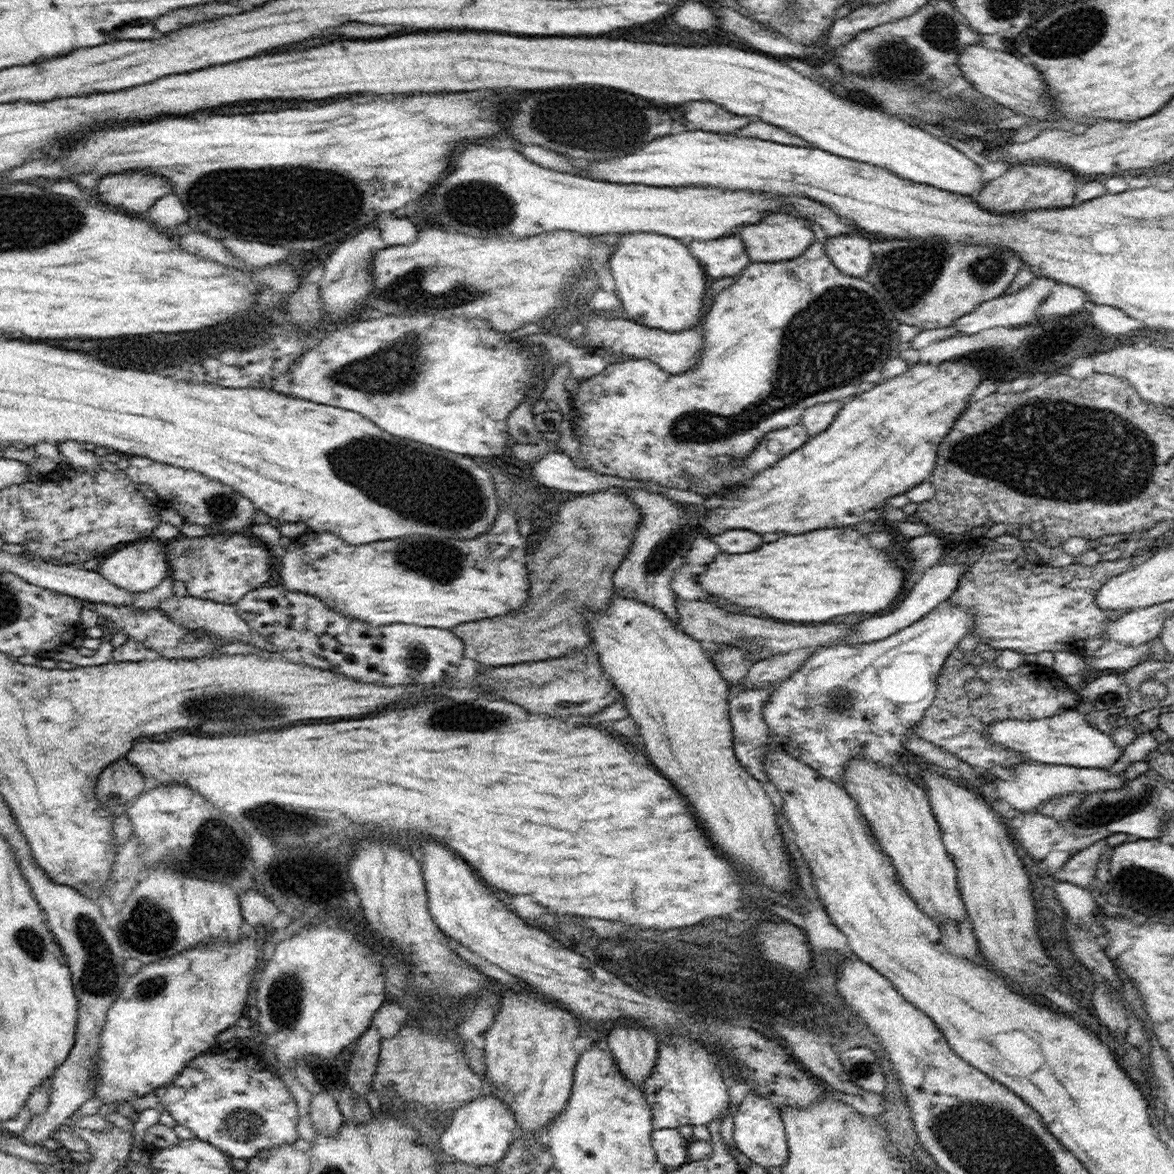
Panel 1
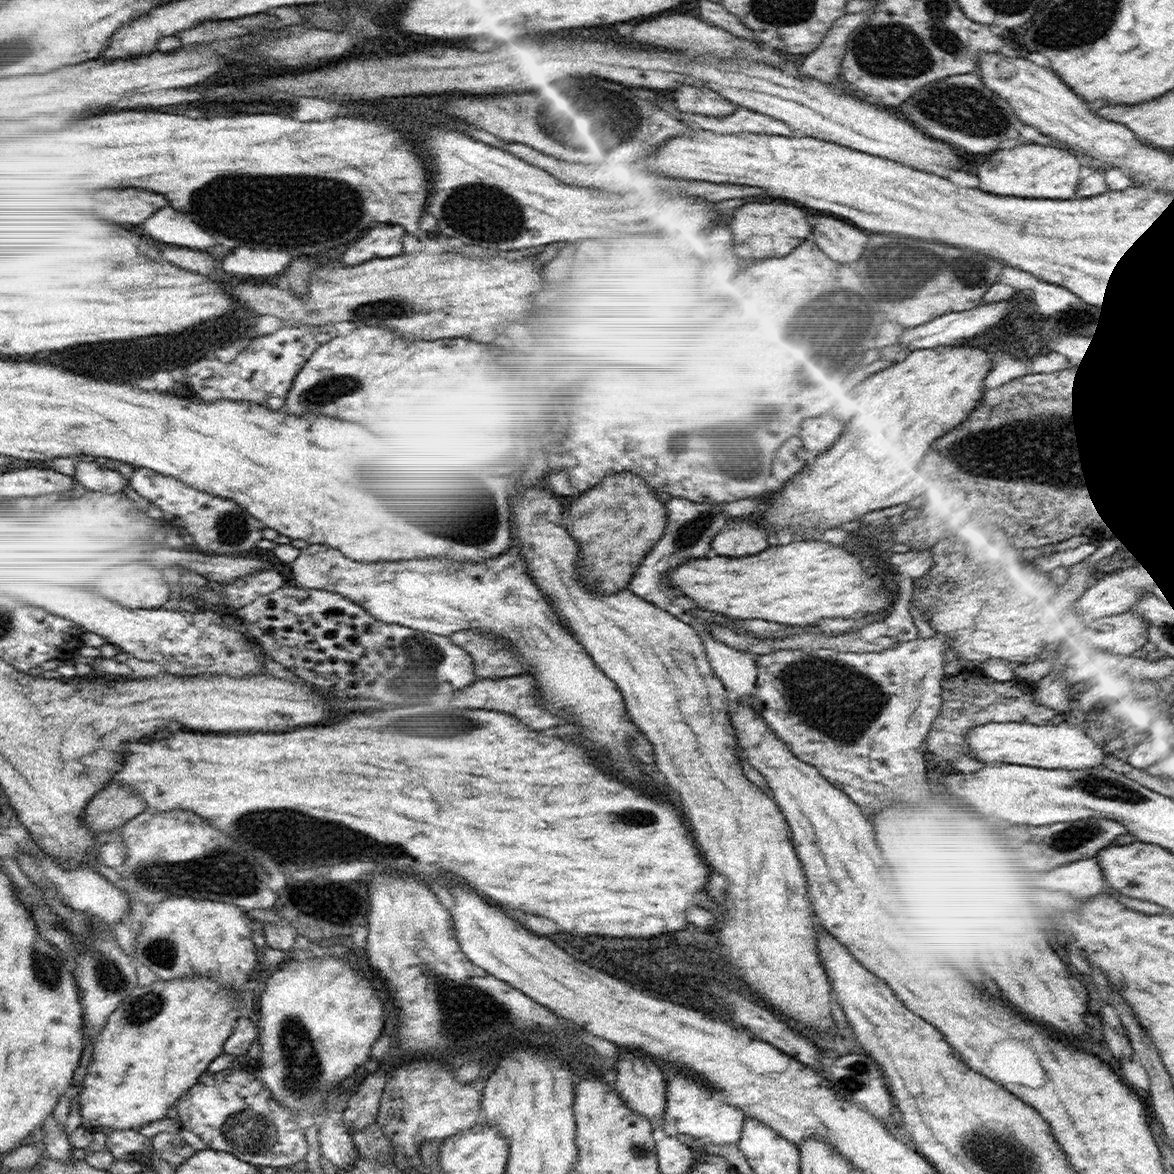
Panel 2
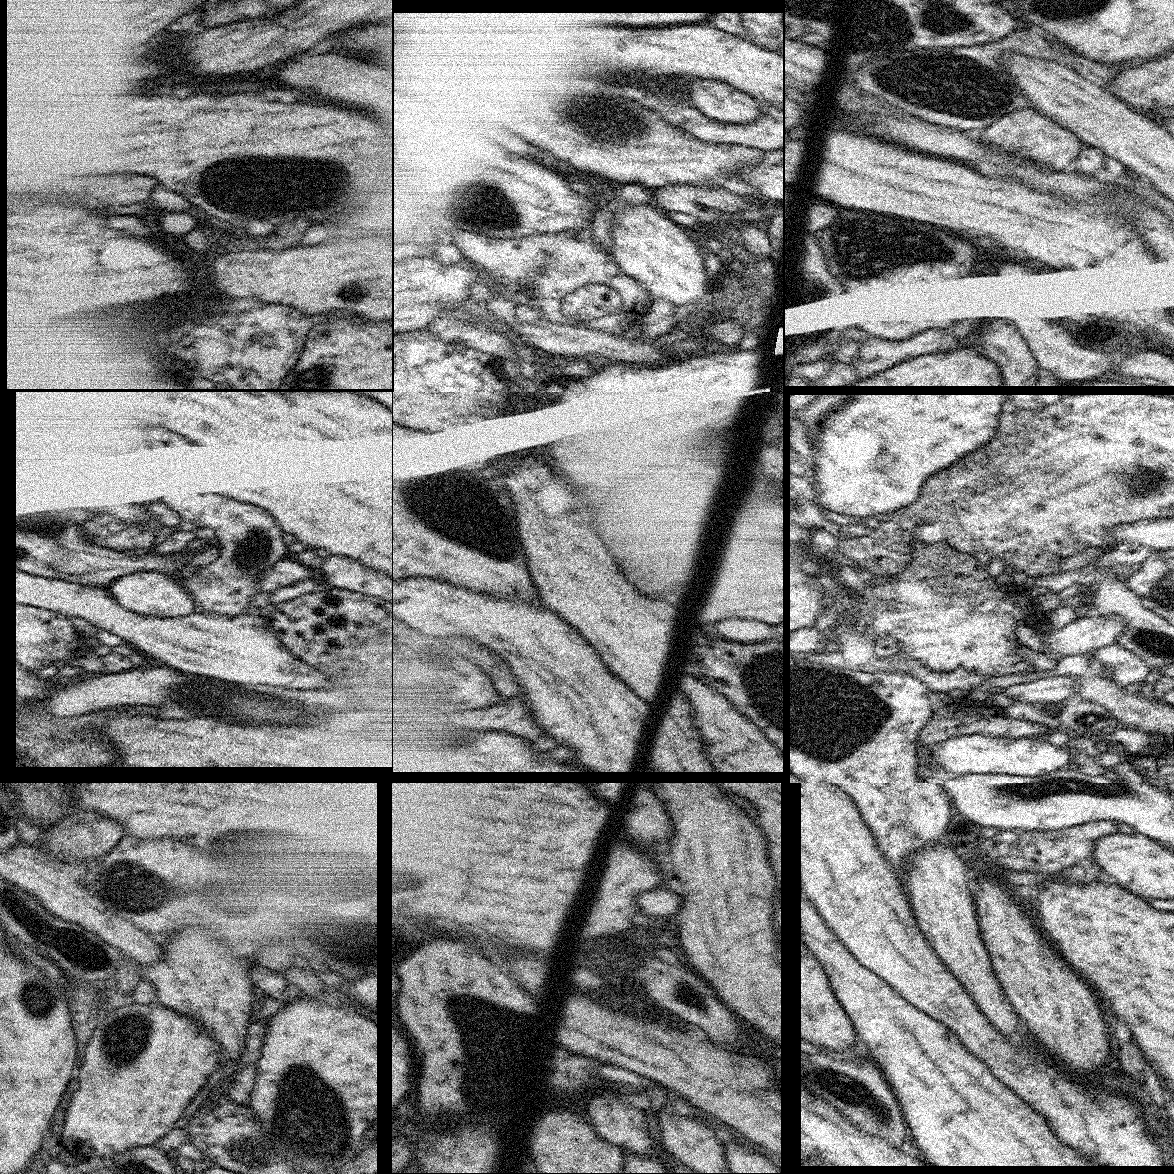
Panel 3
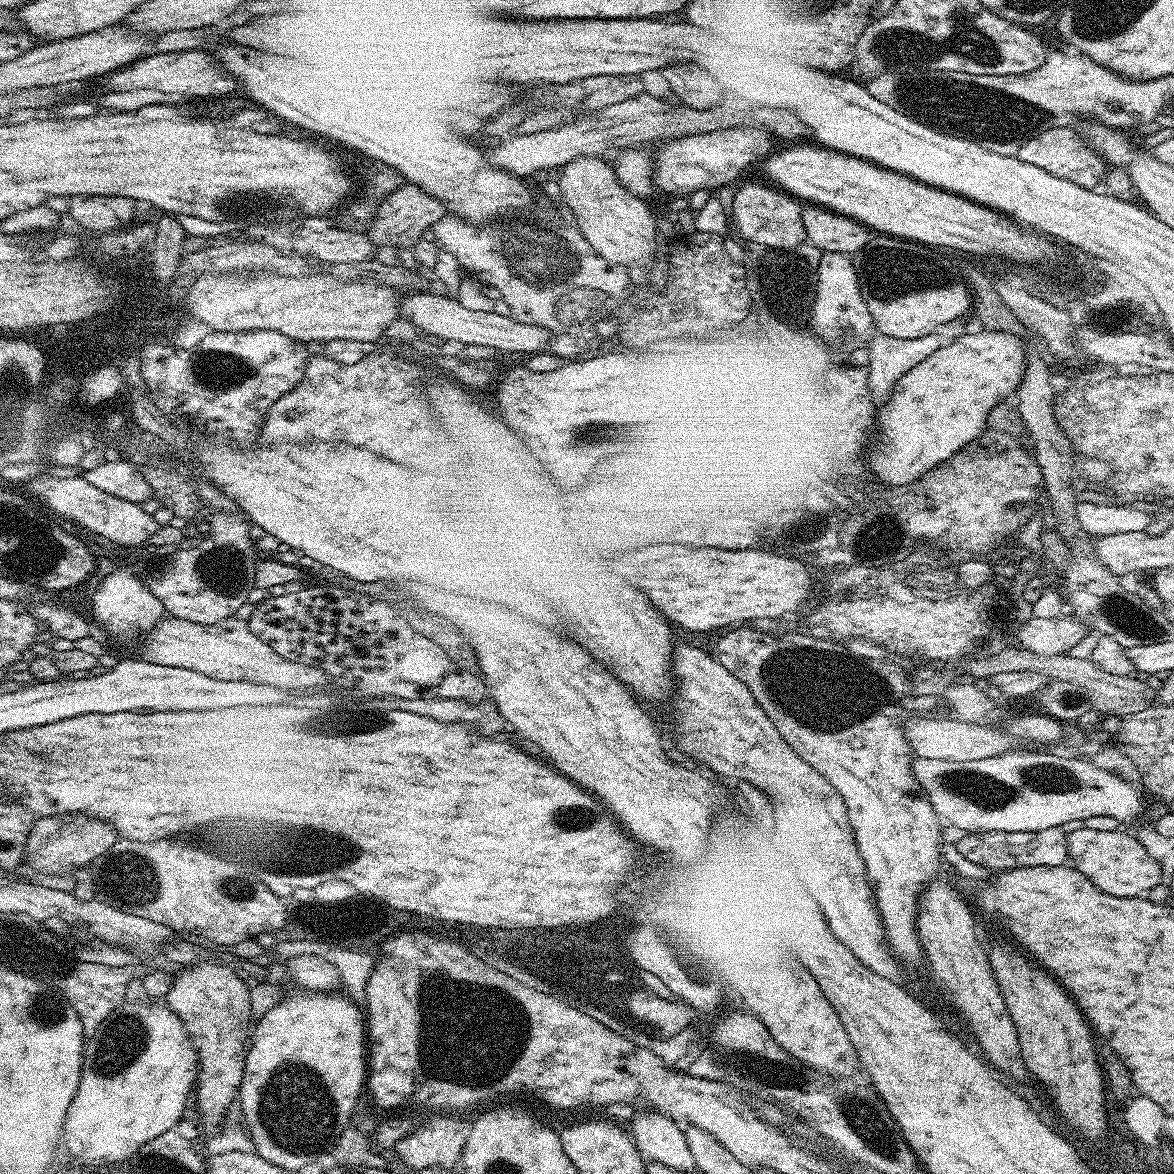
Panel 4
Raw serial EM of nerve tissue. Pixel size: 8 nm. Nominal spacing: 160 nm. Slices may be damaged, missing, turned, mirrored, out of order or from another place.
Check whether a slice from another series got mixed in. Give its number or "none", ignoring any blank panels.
none

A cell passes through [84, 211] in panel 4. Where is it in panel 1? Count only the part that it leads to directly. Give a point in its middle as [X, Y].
[137, 192]

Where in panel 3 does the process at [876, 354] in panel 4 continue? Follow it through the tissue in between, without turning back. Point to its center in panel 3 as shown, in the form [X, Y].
[877, 353]

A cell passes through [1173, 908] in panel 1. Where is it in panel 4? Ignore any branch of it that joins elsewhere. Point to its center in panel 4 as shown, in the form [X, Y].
[1117, 863]

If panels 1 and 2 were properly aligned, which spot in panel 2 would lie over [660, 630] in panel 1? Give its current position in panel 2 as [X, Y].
[665, 636]

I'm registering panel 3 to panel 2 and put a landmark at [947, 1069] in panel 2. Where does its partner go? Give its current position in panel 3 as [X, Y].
[954, 1066]

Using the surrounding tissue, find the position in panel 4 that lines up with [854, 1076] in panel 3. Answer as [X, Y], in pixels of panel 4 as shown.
[844, 1076]

